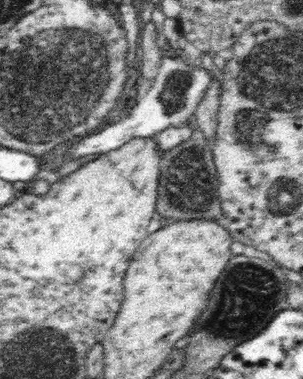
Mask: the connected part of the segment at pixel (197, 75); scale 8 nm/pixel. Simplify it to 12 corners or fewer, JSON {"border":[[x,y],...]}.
{"border":[[163,57],[126,118],[69,148],[77,160],[188,125],[213,76]]}

